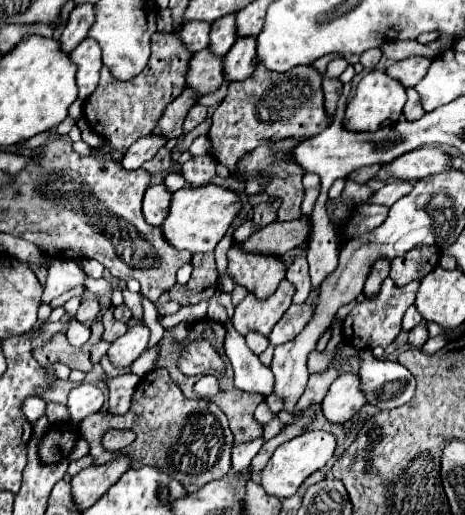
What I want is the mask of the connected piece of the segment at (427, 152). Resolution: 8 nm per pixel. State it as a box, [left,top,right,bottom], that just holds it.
[389,147,449,181]

